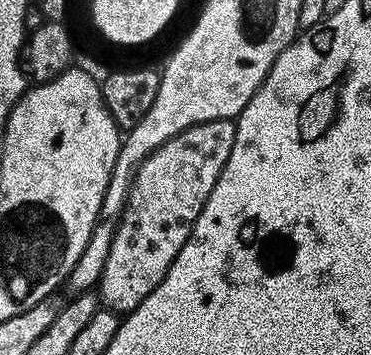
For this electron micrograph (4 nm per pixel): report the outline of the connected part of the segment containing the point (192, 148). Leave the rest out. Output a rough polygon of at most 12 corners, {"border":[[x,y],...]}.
{"border":[[202,122],[139,165],[99,277],[106,309],[161,284],[233,152]]}

